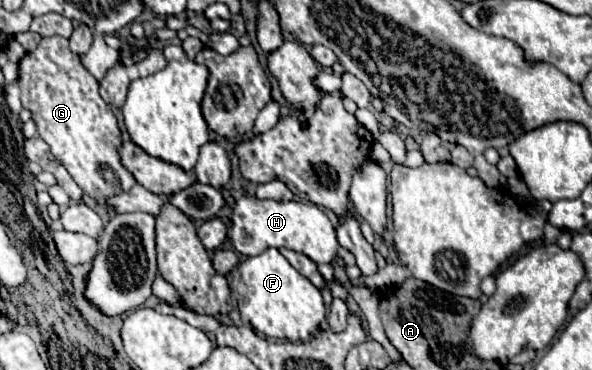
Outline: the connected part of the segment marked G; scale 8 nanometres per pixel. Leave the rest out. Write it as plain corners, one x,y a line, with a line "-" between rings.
43,38
33,52
27,52
19,60
17,82
23,108
31,112
39,136
87,196
105,206
107,196
127,192
135,184
131,172
121,164
117,118
99,96
99,82
81,64
81,56
69,50
67,38

